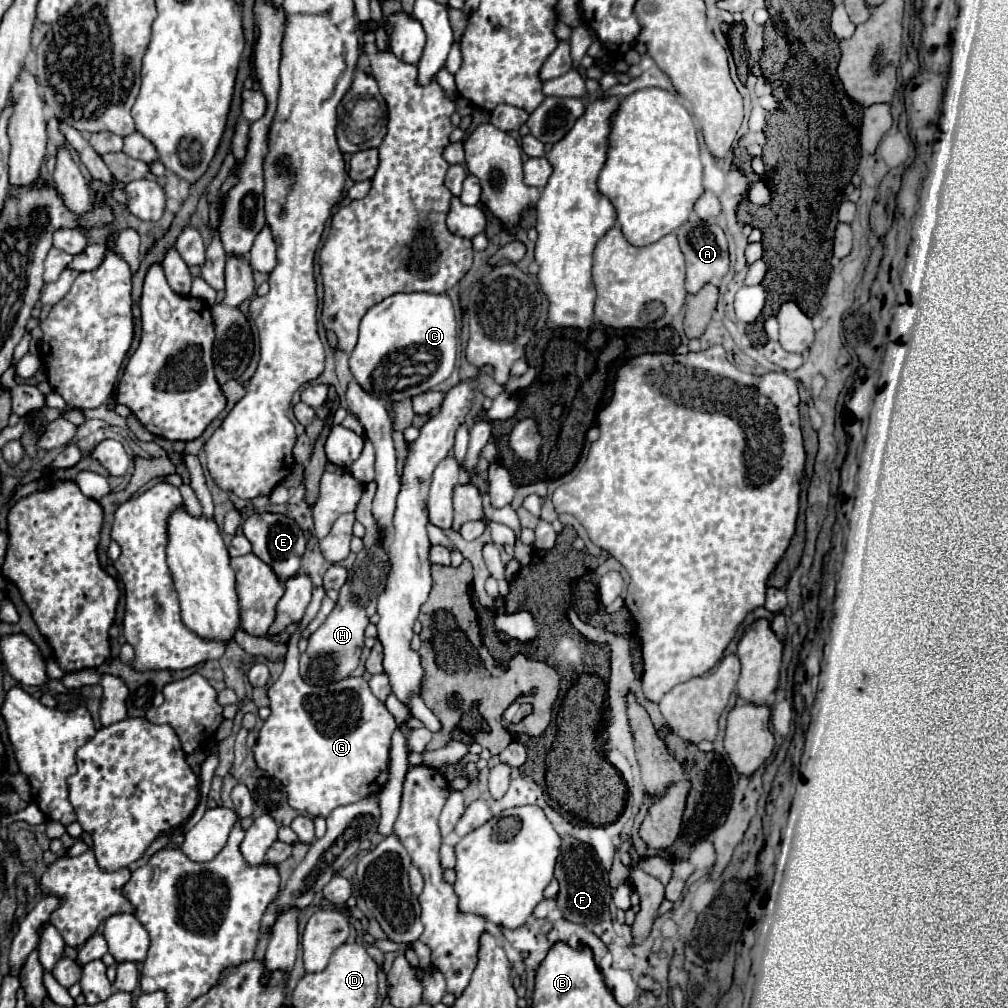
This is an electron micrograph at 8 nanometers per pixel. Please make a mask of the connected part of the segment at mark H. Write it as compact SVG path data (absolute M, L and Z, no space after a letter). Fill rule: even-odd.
M362 497L356 507L356 519L366 527L366 535L362 537L364 549L356 555L348 581L340 589L336 607L320 625L320 629L308 639L308 649L300 657L300 675L310 685L326 685L352 675L360 663L364 631L370 623L370 617L376 613L376 599L384 593L384 583L388 581L388 553L384 543L376 543L376 519L372 519L372 507L366 503L366 497Z

